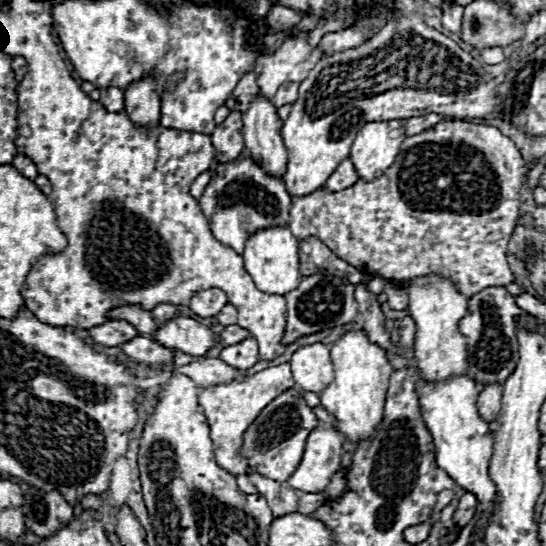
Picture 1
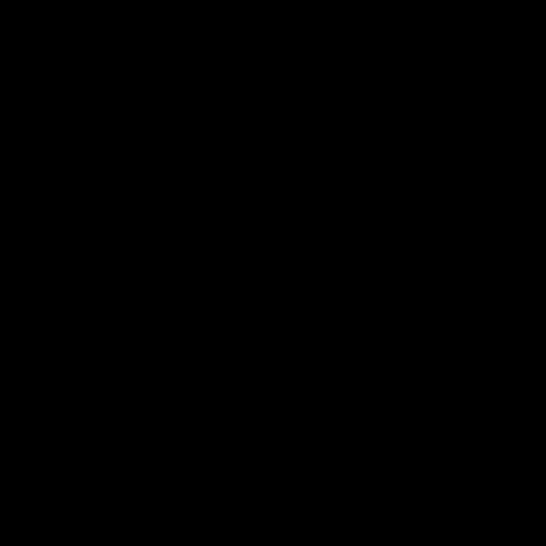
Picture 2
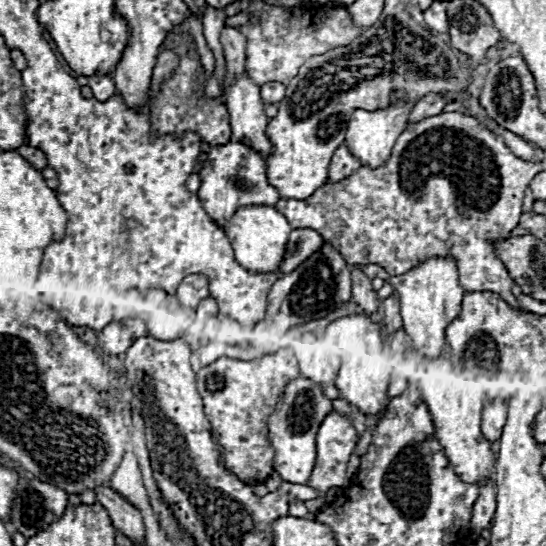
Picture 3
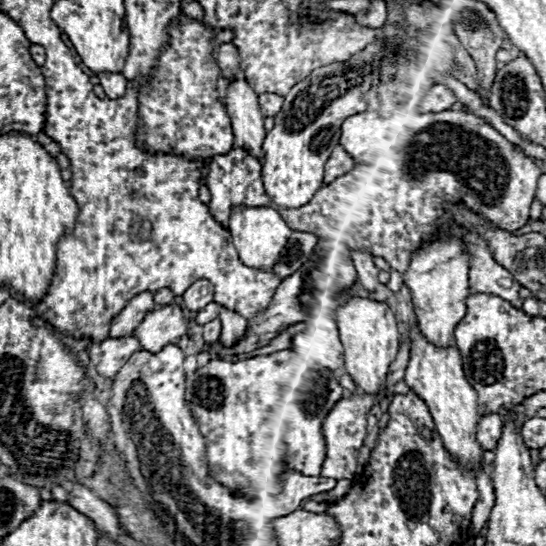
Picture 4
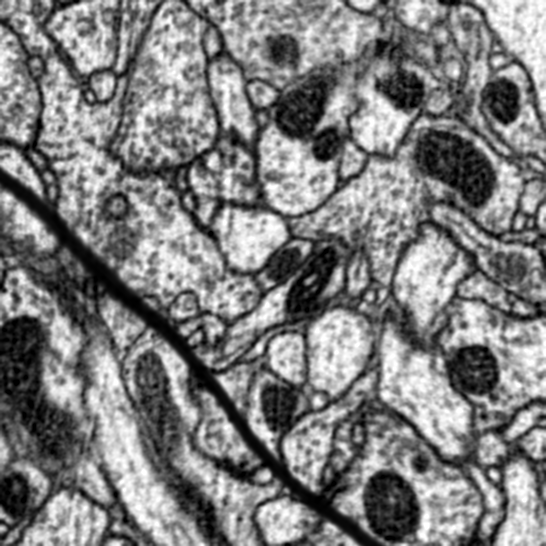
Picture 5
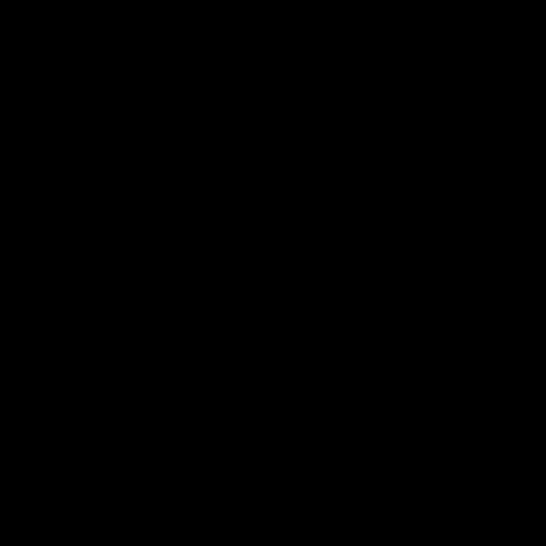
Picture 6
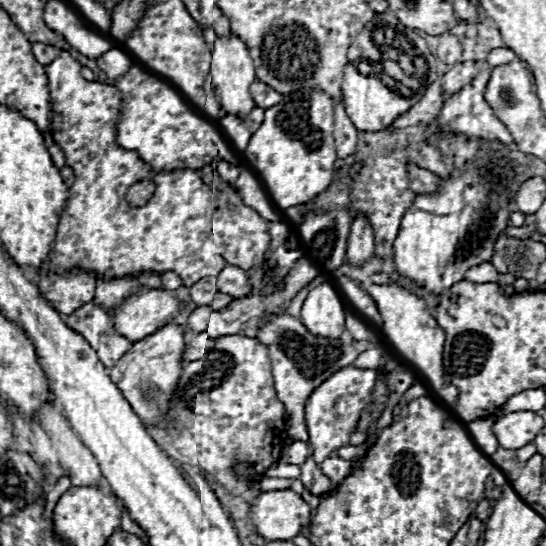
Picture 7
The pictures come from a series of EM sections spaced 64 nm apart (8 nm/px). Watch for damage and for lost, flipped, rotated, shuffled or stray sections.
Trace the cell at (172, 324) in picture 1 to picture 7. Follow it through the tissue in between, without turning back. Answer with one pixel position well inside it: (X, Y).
(139, 315)

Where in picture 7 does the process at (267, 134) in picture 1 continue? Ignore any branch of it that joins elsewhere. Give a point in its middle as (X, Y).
(232, 69)

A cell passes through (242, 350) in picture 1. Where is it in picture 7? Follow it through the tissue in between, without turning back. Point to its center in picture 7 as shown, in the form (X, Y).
(232, 281)

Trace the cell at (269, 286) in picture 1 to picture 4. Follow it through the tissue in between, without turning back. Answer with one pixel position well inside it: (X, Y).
(260, 234)

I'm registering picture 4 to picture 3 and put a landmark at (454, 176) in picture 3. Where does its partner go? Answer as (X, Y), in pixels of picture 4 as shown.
(460, 173)

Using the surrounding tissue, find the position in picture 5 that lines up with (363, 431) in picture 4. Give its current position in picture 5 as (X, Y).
(328, 449)

